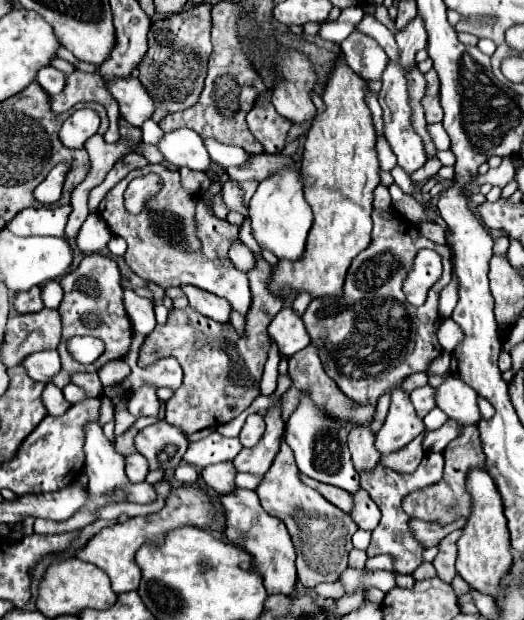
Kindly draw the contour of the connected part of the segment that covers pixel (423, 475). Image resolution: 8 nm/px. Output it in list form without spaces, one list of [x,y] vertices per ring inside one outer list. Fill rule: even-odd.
[[[428,452],[412,474],[400,474],[386,466],[378,466],[374,468],[374,472],[366,472],[366,476],[362,476],[362,488],[370,494],[370,498],[378,504],[382,512],[380,524],[372,530],[372,540],[366,550],[368,556],[378,556],[378,554],[392,556],[394,570],[400,574],[412,574],[422,564],[424,546],[416,540],[414,532],[410,530],[410,516],[402,510],[402,498],[418,488],[426,488],[430,484],[440,482],[442,470],[444,470],[444,456],[438,452]]]

